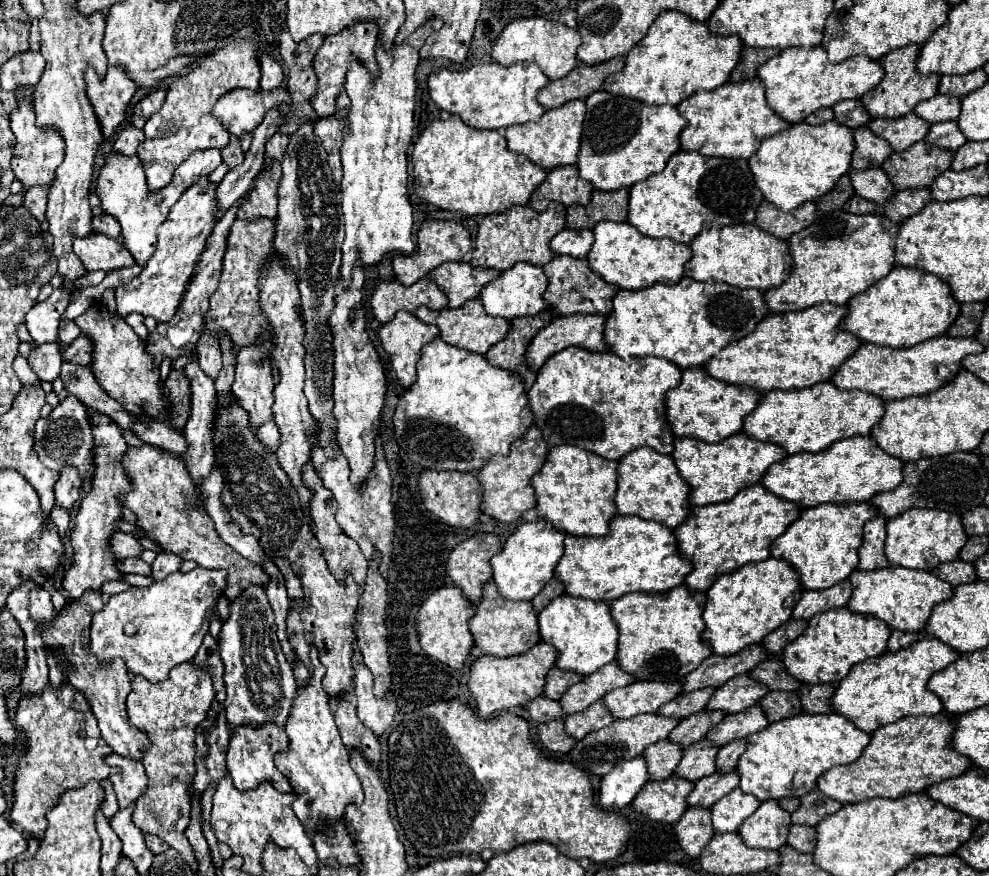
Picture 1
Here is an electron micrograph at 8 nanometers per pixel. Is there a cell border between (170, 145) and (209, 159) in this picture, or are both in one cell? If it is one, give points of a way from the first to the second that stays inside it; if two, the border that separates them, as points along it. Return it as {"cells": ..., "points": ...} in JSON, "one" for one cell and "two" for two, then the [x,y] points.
{"cells":"two","points":[[166,186],[172,181],[176,168],[183,164],[184,160],[187,160],[195,151],[204,151],[208,148],[221,149]]}

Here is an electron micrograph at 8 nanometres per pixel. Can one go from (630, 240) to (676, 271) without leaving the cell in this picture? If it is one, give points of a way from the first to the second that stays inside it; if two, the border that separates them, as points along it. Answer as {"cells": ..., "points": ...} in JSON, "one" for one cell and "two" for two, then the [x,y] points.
{"cells":"one","points":[[655,258]]}

